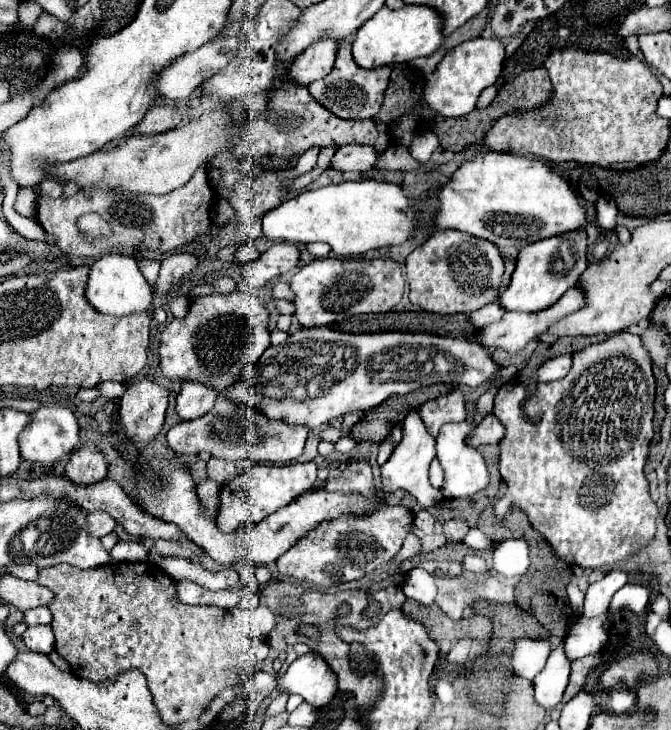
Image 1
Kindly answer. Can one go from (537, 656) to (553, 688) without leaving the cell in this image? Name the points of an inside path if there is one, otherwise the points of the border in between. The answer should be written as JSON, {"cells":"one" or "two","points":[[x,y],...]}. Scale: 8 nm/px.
{"cells":"two","points":[[532,681],[545,668],[552,652]]}

